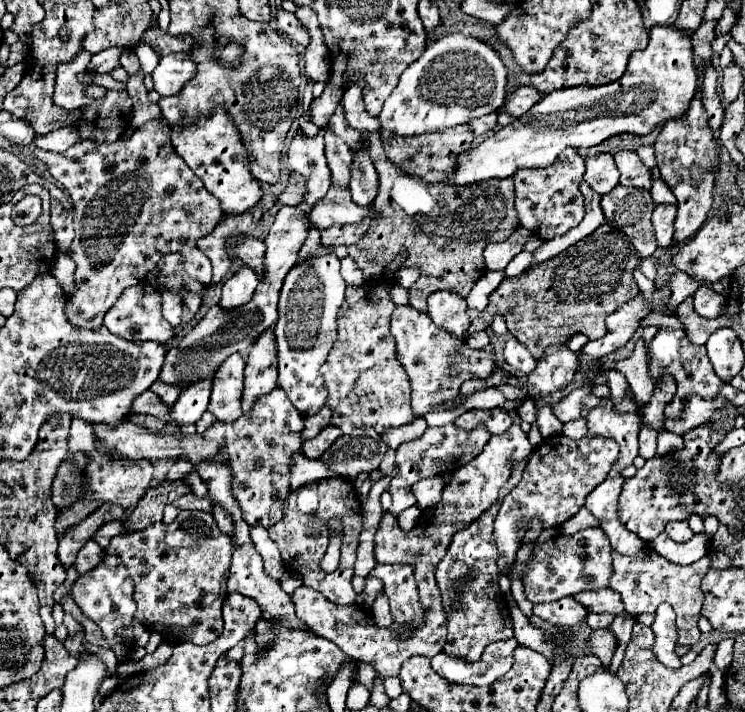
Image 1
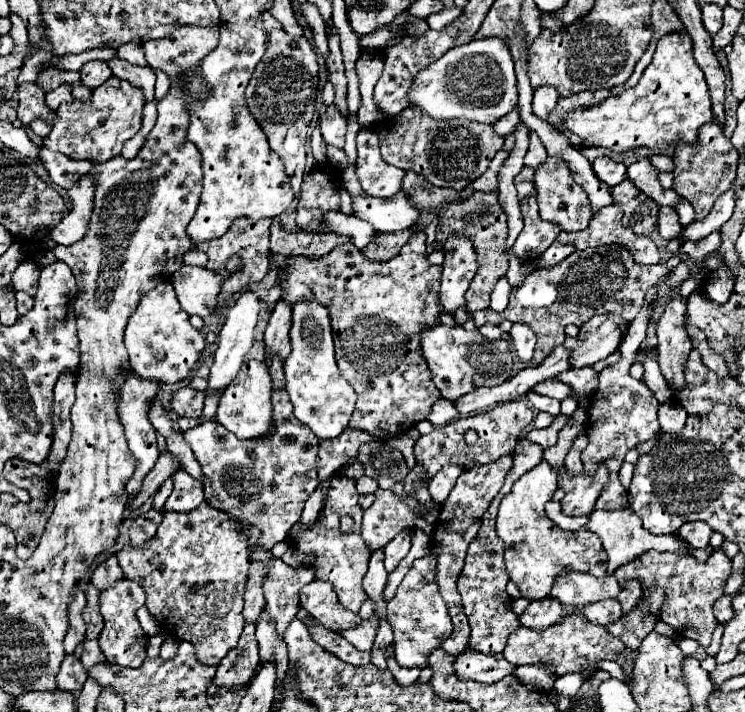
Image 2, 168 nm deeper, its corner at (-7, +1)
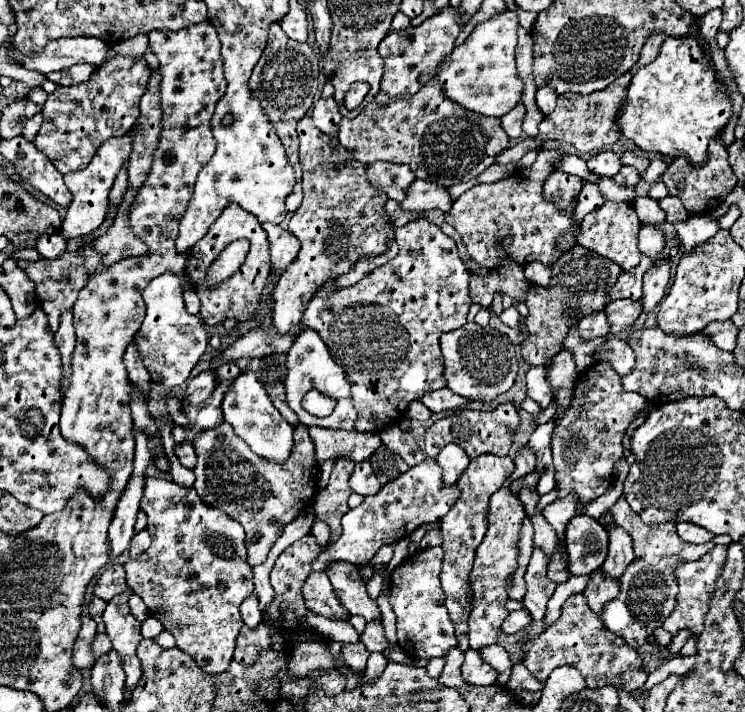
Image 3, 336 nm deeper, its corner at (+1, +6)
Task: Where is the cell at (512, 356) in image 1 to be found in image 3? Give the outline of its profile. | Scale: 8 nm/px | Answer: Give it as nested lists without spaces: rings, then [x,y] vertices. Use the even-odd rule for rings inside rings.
[[[514,305],[510,309],[504,309],[502,315],[500,315],[500,319],[502,319],[502,323],[506,323],[506,325],[510,325],[514,329],[520,327],[520,313],[518,313],[518,309]]]

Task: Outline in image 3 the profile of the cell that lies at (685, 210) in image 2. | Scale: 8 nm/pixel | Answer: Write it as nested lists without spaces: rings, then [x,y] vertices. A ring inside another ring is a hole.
[[[690,215],[690,221],[686,221],[686,225],[676,225],[676,231],[684,251],[690,253],[694,245],[714,237],[720,231],[720,225],[712,215]]]

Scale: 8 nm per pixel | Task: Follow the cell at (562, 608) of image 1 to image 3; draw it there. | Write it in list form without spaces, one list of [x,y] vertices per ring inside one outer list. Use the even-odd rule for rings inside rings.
[[[522,607],[520,611],[512,611],[512,613],[506,617],[506,621],[502,623],[502,633],[504,633],[504,635],[514,635],[514,633],[522,631],[530,621],[532,621],[532,619],[530,619],[530,613],[528,613],[524,607]]]

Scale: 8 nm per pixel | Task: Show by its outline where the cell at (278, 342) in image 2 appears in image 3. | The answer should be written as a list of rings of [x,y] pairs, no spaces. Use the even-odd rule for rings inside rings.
[[[310,111],[298,121],[298,133],[300,133],[300,165],[302,165],[304,201],[302,201],[302,207],[292,215],[288,227],[302,247],[296,259],[284,269],[274,289],[274,327],[282,335],[300,323],[306,305],[328,279],[336,279],[348,273],[350,267],[358,263],[362,257],[378,257],[386,253],[388,243],[394,239],[394,229],[384,209],[388,195],[368,181],[366,163],[356,161],[352,151],[344,149],[336,137],[328,137],[320,129],[316,129],[312,123]]]

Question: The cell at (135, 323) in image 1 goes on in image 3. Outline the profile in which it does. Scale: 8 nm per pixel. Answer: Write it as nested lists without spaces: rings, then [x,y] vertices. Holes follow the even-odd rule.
[[[164,273],[156,277],[146,289],[144,289],[144,301],[146,301],[146,317],[140,327],[140,331],[134,337],[134,343],[138,345],[138,353],[146,365],[146,369],[154,369],[156,373],[162,373],[164,387],[178,387],[188,377],[198,359],[204,355],[208,347],[208,337],[202,327],[202,321],[196,315],[190,315],[184,307],[182,299],[182,275],[176,273]]]

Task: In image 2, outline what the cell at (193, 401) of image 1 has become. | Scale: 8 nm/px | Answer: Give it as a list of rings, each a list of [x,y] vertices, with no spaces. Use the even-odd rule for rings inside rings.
[[[252,288],[242,290],[238,300],[228,308],[222,330],[218,334],[218,348],[214,352],[214,362],[212,362],[212,368],[210,368],[204,398],[220,394],[236,378],[236,374],[238,374],[238,370],[240,370],[240,366],[244,362],[244,356],[246,356],[246,352],[250,350],[250,346],[254,342],[254,326],[258,322],[258,314],[260,314],[260,298],[258,298],[256,290],[252,290]]]

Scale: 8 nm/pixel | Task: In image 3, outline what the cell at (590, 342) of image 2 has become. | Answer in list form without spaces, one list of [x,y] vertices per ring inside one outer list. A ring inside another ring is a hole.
[[[620,299],[620,301],[612,301],[610,305],[606,305],[606,315],[610,317],[612,323],[612,331],[610,333],[622,333],[626,331],[630,325],[634,325],[638,321],[642,313],[642,299],[638,301],[630,301],[630,299]]]

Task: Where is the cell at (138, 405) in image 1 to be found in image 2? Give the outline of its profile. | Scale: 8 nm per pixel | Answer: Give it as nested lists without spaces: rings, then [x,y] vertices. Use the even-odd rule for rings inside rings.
[[[180,388],[178,392],[172,394],[170,398],[170,408],[174,414],[178,416],[186,416],[186,418],[200,418],[202,416],[202,408],[204,408],[204,398],[202,392],[196,392],[192,388]]]

